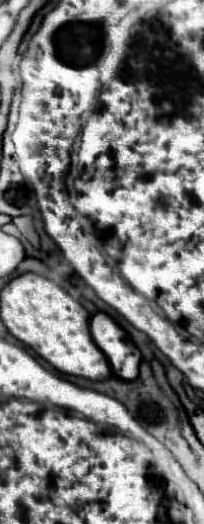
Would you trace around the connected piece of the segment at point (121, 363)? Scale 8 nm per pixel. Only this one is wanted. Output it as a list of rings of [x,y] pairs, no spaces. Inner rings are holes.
[[[96,312],[92,316],[90,332],[96,346],[106,354],[114,376],[122,380],[134,380],[138,376],[142,354],[130,336],[104,312]]]

